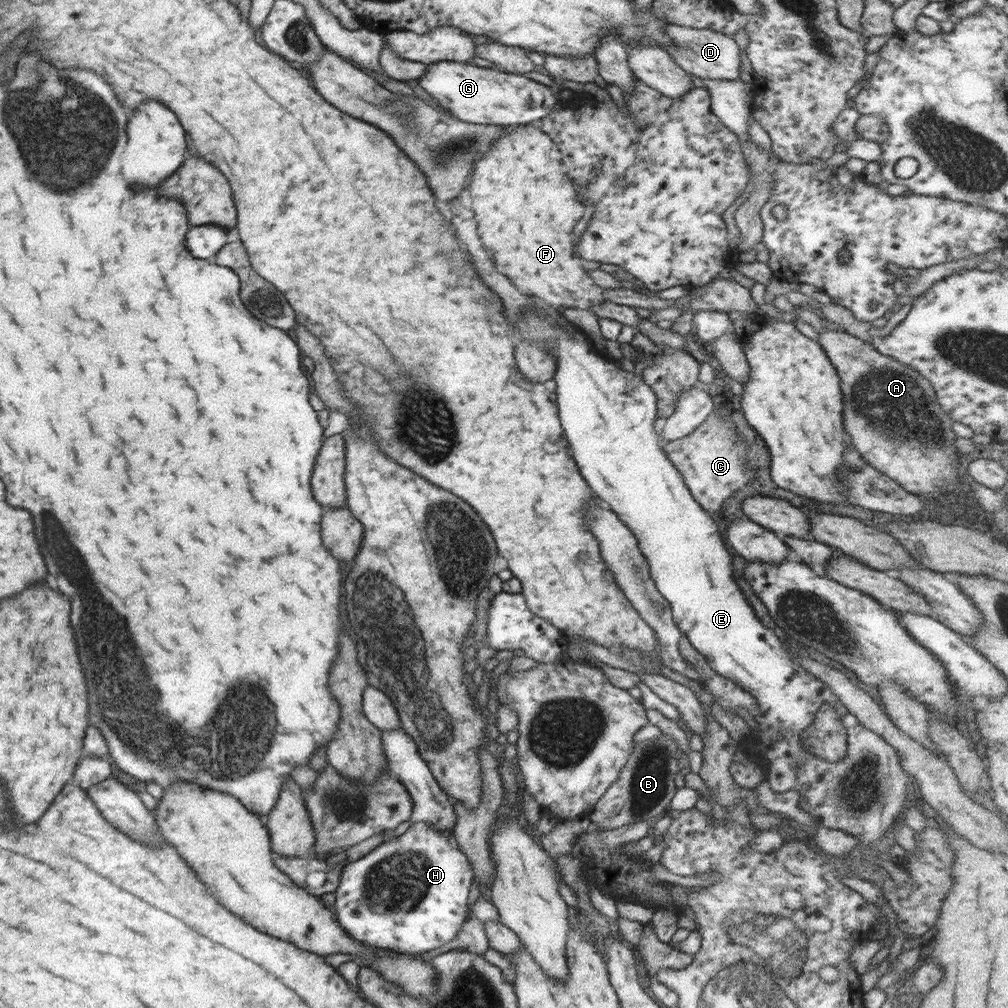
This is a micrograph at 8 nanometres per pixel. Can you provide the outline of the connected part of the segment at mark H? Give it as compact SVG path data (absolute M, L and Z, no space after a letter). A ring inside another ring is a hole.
M416 822L412 823L402 835L384 841L375 847L371 853L366 854L354 862L347 863L346 866L344 866L343 871L341 872L340 884L337 885L335 892L336 901L332 906L332 910L334 911L334 914L337 915L339 924L345 928L350 936L353 936L359 942L363 942L368 946L396 950L397 952L405 953L406 955L418 955L421 952L428 952L429 950L434 950L434 948L444 946L444 944L450 942L456 934L458 934L462 924L464 924L470 915L468 907L468 892L470 892L470 888L472 888L473 880L474 874L471 862L468 860L465 852L462 852L454 834L439 831L426 822Z

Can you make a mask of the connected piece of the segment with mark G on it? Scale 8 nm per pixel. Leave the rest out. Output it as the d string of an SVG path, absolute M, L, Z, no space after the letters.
M451 60L430 63L424 76L418 78L418 84L454 118L470 124L504 127L534 124L534 120L549 115L558 104L558 99L547 86L518 73L479 68L472 63Z

